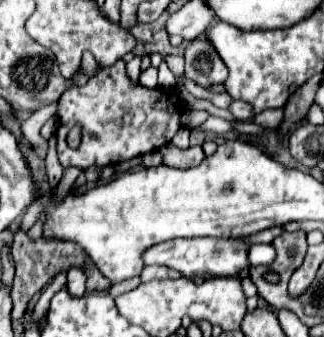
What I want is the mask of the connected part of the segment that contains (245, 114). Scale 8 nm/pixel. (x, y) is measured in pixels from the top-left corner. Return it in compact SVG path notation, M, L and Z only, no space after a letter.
M233 100L227 110L233 114L235 120L241 120L241 122L253 118L253 114L249 112L249 104L245 104L245 102L241 102L241 100Z

